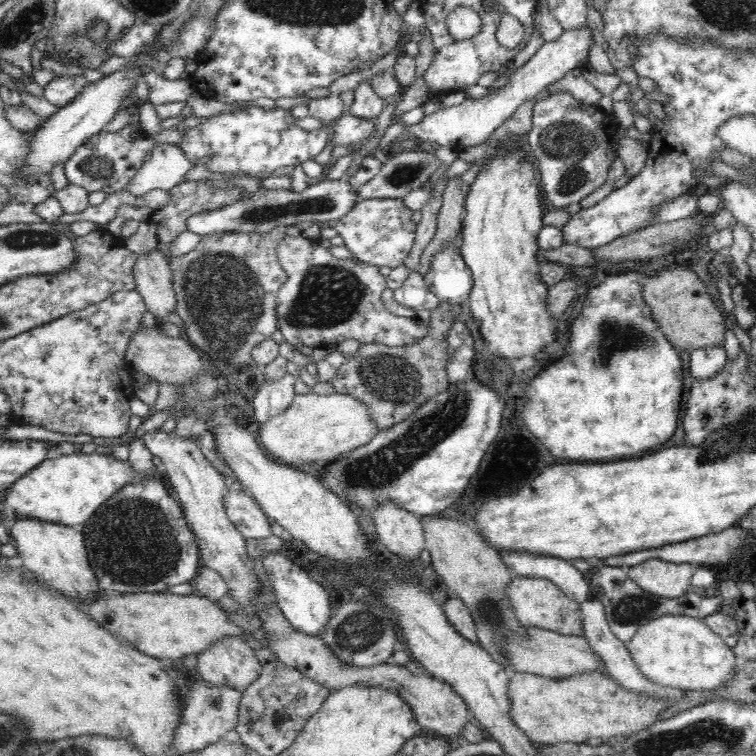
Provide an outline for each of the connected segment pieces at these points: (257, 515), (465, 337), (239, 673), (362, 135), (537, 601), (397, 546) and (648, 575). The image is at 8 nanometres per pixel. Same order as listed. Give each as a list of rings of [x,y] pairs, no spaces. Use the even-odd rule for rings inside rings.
[[[240,487],[230,488],[223,499],[231,523],[245,539],[263,539],[272,535],[267,514]]]
[[[456,320],[447,332],[449,363],[448,381],[457,383],[472,375],[472,362],[475,356],[474,338],[464,322]]]
[[[242,635],[224,636],[197,655],[197,671],[203,680],[214,686],[229,686],[243,693],[252,682],[259,680],[262,665]]]
[[[342,115],[333,122],[334,134],[332,137],[333,148],[345,145],[356,147],[373,136],[374,122],[358,116]]]
[[[516,577],[508,583],[507,597],[510,599],[519,624],[528,628],[552,630],[558,634],[584,636],[580,604],[566,596],[555,582],[546,578]]]
[[[382,503],[370,511],[369,516],[374,520],[376,538],[402,561],[415,560],[425,549],[422,516],[396,503]]]
[[[659,559],[626,568],[627,575],[650,594],[664,598],[678,598],[687,593],[695,565],[674,564]]]

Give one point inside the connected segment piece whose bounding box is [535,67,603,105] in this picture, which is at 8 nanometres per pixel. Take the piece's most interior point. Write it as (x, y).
(574, 82)

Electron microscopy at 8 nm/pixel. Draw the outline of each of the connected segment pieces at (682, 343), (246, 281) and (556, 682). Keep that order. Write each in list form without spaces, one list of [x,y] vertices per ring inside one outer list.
[[[675,266],[644,277],[642,293],[648,306],[652,306],[652,317],[667,340],[680,353],[687,350],[700,350],[710,346],[724,346],[726,324],[722,312],[716,308],[716,302],[707,292],[704,282],[692,270]]]
[[[278,225],[263,233],[226,231],[219,232],[218,234],[202,235],[200,242],[194,247],[194,250],[182,256],[169,256],[170,268],[173,272],[173,290],[176,292],[178,300],[175,312],[180,319],[184,321],[182,332],[186,333],[189,339],[188,342],[190,342],[197,351],[202,353],[205,359],[214,358],[214,360],[222,360],[222,362],[226,362],[226,364],[248,366],[248,364],[252,364],[252,350],[254,350],[258,344],[262,344],[264,340],[271,338],[274,331],[279,329],[277,316],[279,303],[277,297],[280,288],[282,288],[286,280],[288,280],[288,276],[277,257],[277,246],[280,244],[280,240],[286,235],[286,230],[288,230],[288,225]]]
[[[598,671],[574,673],[566,678],[546,678],[537,674],[514,672],[509,677],[507,695],[510,699],[509,715],[512,722],[538,746],[553,745],[561,742],[586,743],[590,738],[609,739],[611,736],[630,736],[646,730],[657,723],[660,712],[673,706],[661,698],[626,690],[616,679]]]

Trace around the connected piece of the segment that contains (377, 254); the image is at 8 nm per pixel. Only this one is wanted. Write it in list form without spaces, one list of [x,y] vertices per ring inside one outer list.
[[[366,198],[359,199],[354,206],[337,222],[335,229],[340,238],[344,240],[344,246],[355,256],[355,260],[382,268],[404,265],[404,259],[410,254],[415,241],[417,224],[412,222],[413,210],[405,205],[402,198]]]

